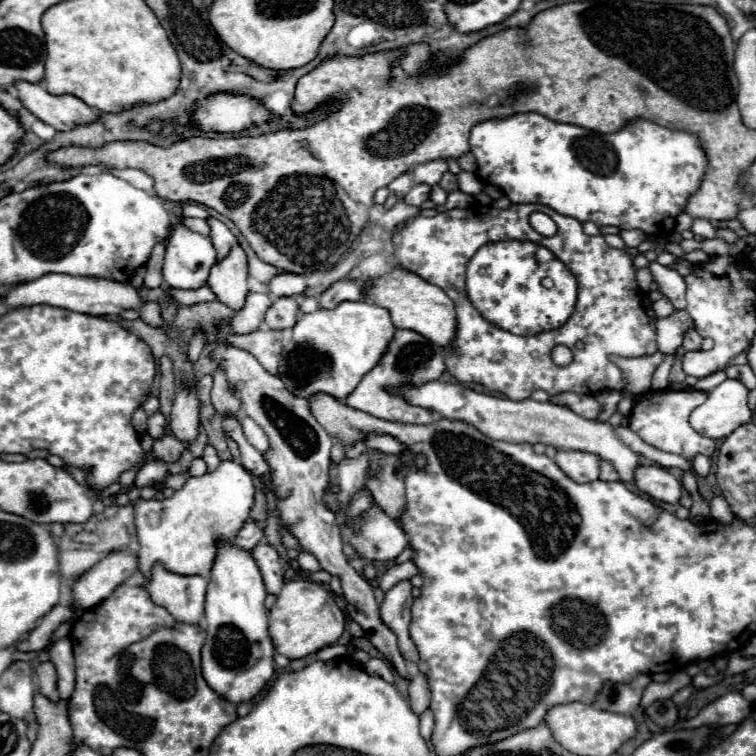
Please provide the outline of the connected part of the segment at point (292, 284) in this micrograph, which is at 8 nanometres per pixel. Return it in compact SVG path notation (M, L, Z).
M281 272L267 282L267 292L271 296L277 296L277 298L299 296L305 292L305 288L307 288L305 278L299 274L289 274L289 272Z

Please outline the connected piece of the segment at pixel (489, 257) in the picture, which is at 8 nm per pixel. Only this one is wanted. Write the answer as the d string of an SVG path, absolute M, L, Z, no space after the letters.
M519 240L491 242L481 246L467 266L467 296L471 302L477 302L479 314L497 328L521 336L539 334L545 330L559 328L567 322L577 302L577 280L569 272L569 268L541 244Z

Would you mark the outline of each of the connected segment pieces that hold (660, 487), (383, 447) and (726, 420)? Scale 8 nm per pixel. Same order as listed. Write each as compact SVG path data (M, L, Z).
M639 466L635 470L635 484L641 492L649 494L653 500L677 504L681 496L679 480L665 468L659 466Z
M369 436L365 440L365 444L369 448L377 448L377 450L387 452L387 454L399 454L399 452L403 452L403 446L395 438L391 438L391 436Z
M725 380L691 412L691 426L707 438L727 438L735 428L739 428L739 424L747 424L751 420L747 394L749 390L743 382Z

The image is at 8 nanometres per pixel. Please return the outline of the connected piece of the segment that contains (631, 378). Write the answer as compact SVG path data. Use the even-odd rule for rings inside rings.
M653 354L647 358L617 358L617 366L623 370L623 392L641 396L651 390L651 376L655 368L663 362L663 354Z

